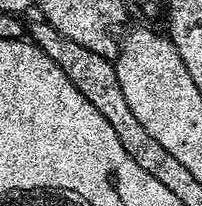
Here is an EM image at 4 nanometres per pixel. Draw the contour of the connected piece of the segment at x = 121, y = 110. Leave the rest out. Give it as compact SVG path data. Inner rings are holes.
M36 18L33 24L29 23L26 32L32 43L40 47L64 71L74 86L78 86L82 98L86 98L86 102L90 102L94 110L98 110L98 114L102 114L102 118L114 126L114 134L118 134L122 146L131 149L137 144L140 148L156 148L154 138L146 134L142 122L138 122L130 106L126 106L126 94L122 94L122 86L118 86L118 74L113 61L102 58L102 54L94 54L94 50L86 50L86 46L66 38L66 34L58 34L58 30L54 30L54 26L50 26L43 18Z

